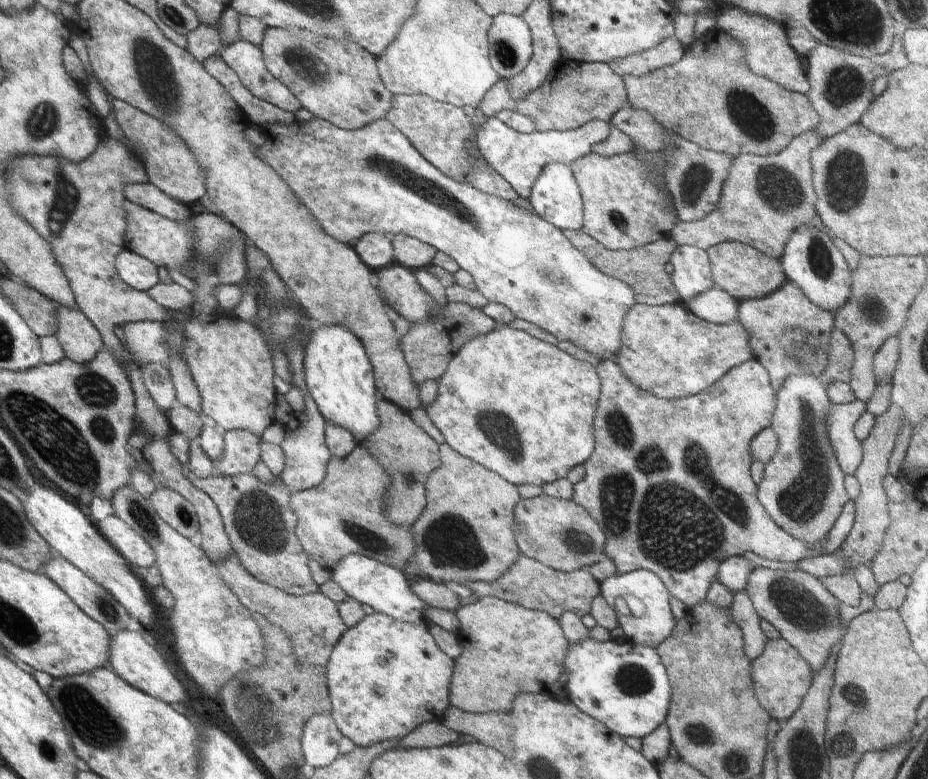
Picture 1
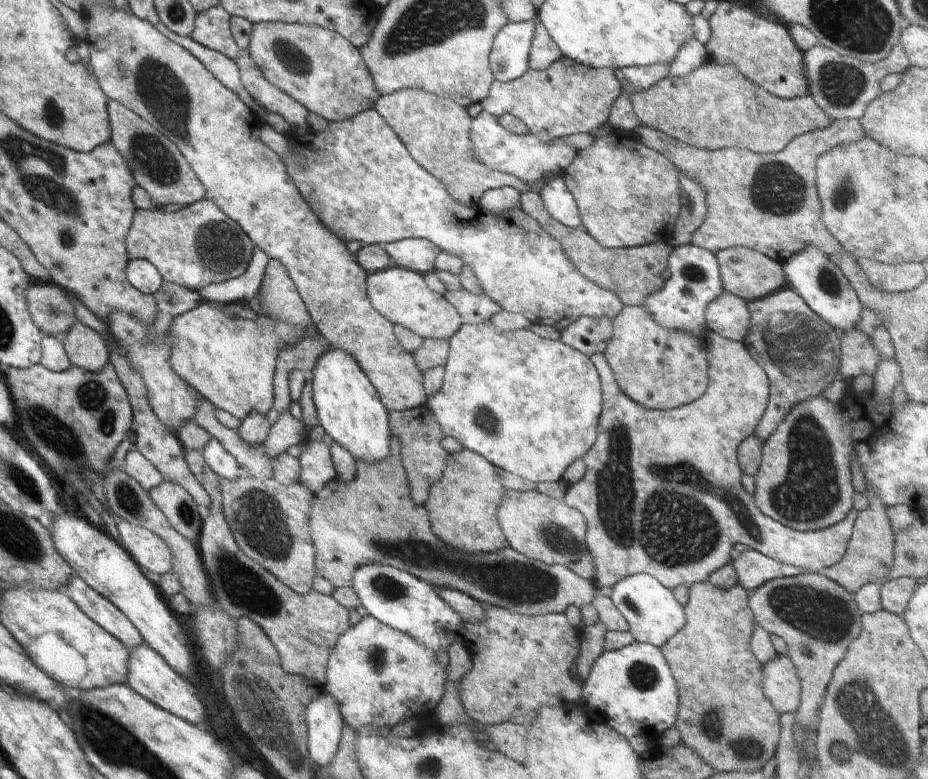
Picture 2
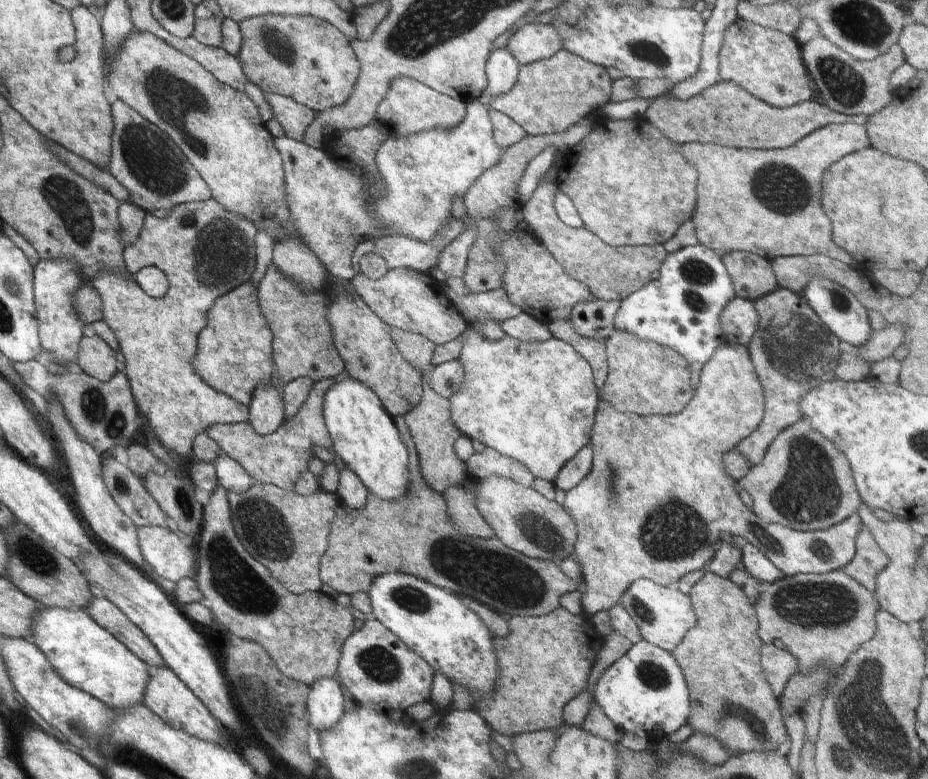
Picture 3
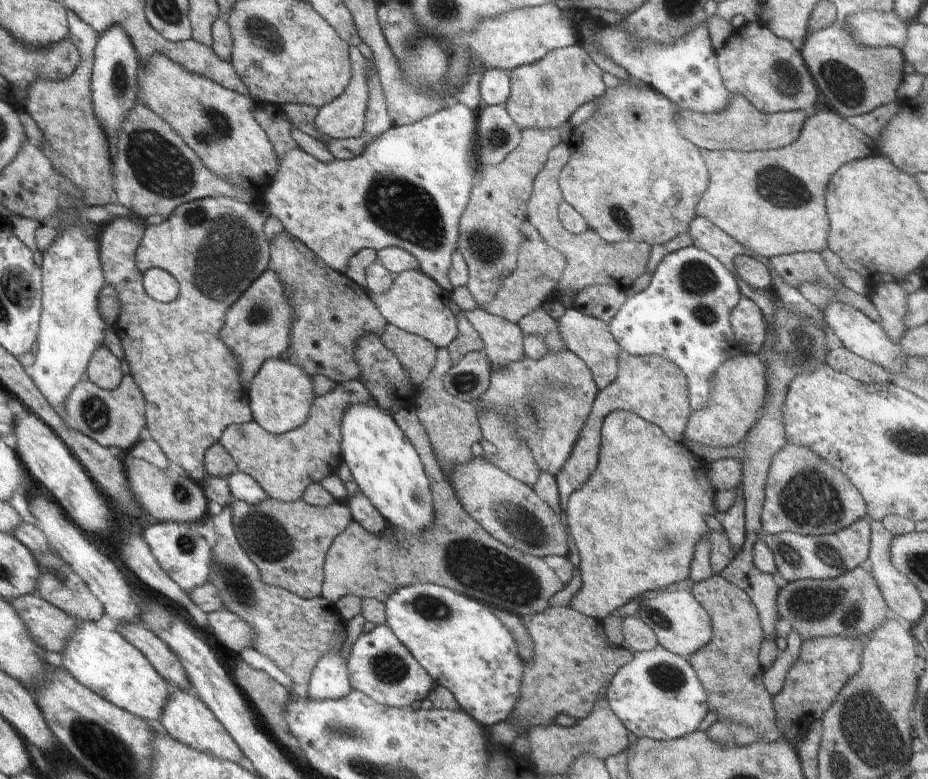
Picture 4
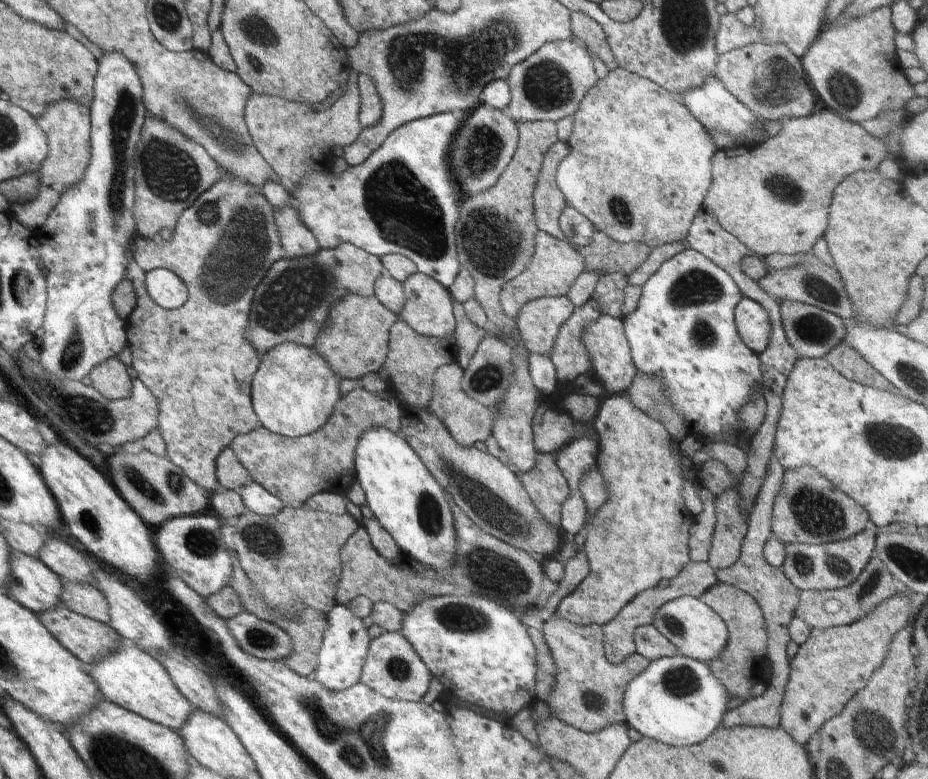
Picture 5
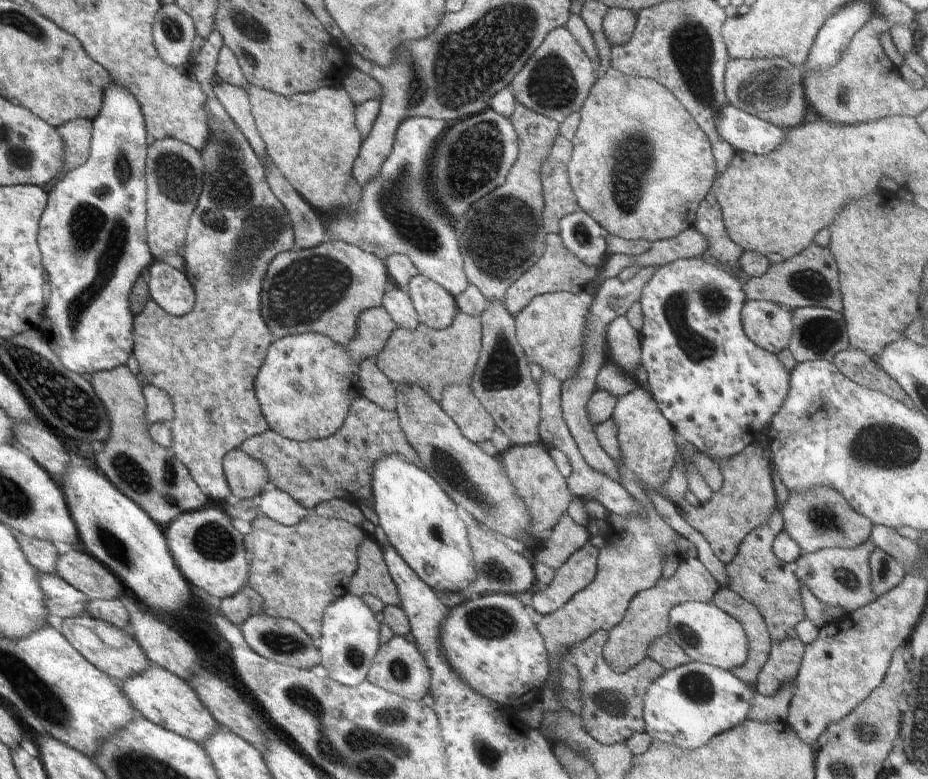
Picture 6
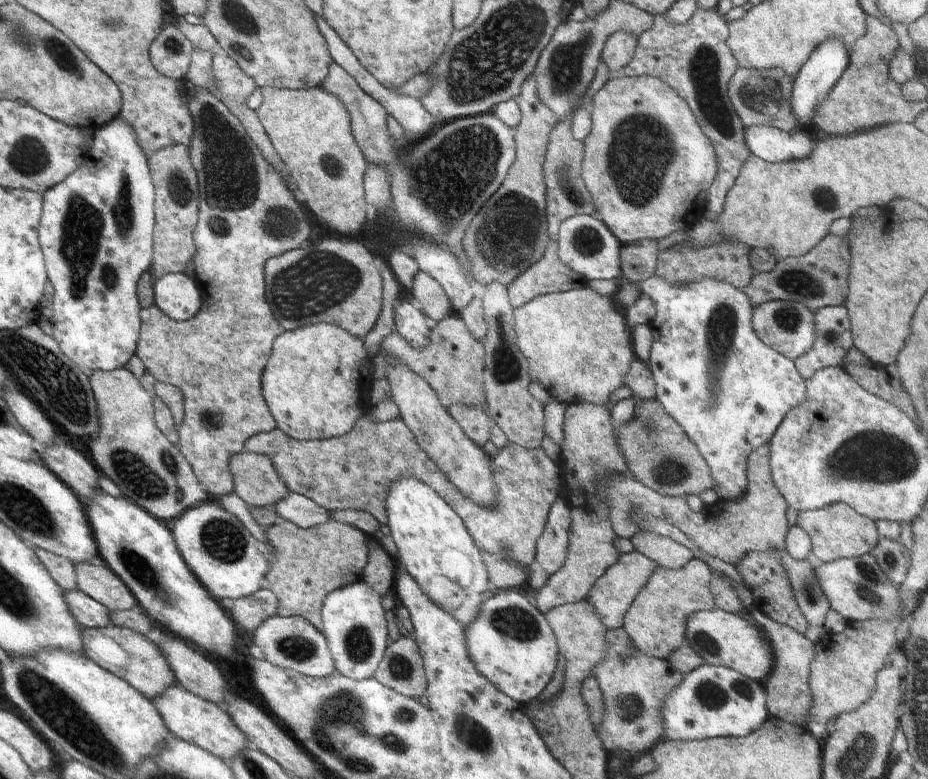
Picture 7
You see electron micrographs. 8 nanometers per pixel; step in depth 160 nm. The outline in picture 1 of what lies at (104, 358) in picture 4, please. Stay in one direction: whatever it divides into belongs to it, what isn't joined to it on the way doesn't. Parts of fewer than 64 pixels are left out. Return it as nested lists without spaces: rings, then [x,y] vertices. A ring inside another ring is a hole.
[[[55,304],[58,330],[54,336],[64,354],[78,364],[89,363],[104,348],[103,340],[92,321],[78,308]]]

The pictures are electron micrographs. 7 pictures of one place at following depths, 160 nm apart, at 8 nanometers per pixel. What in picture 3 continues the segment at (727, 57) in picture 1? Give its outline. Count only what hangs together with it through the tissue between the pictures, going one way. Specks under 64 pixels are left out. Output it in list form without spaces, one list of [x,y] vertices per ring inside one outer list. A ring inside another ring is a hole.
[[[722,80],[685,101],[668,94],[655,97],[654,103],[643,116],[664,136],[679,144],[714,143],[723,147],[747,149],[785,149],[813,130],[830,123],[856,123],[860,126],[868,123],[866,116],[843,115],[812,100],[783,109],[771,107],[736,83]]]

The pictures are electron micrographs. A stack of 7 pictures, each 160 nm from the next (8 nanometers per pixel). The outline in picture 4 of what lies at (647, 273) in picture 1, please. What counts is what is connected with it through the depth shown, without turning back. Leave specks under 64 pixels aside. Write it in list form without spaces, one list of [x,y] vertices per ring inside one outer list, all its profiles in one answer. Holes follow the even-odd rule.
[[[560,142],[553,146],[547,154],[542,170],[536,175],[531,195],[527,198],[527,220],[538,230],[541,239],[549,247],[559,250],[566,259],[566,268],[559,280],[558,292],[568,289],[575,294],[590,285],[611,283],[616,288],[626,290],[633,280],[645,274],[645,268],[651,253],[651,246],[636,241],[622,241],[609,243],[592,229],[582,234],[570,234],[559,219],[559,206],[563,201],[563,194],[559,187],[560,171],[570,158],[570,147]]]

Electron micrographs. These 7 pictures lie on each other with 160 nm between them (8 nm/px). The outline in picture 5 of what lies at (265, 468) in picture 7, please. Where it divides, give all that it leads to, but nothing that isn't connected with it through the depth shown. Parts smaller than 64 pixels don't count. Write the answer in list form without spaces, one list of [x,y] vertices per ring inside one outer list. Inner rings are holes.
[[[226,447],[218,455],[216,466],[219,484],[226,490],[236,491],[242,486],[254,482],[251,474],[244,468],[239,458],[236,458],[230,447]]]

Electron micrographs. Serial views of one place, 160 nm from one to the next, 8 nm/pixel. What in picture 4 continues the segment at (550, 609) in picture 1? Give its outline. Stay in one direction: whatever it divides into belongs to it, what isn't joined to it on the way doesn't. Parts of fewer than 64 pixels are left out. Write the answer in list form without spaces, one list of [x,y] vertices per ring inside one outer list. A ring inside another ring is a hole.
[[[415,408],[397,410],[391,417],[422,461],[434,497],[435,526],[422,537],[413,537],[386,524],[383,533],[376,536],[353,520],[328,549],[321,596],[332,604],[346,595],[385,602],[389,594],[400,587],[434,583],[523,619],[545,611],[550,599],[565,587],[554,569],[541,558],[502,544],[462,508],[433,453],[428,433],[416,416]]]

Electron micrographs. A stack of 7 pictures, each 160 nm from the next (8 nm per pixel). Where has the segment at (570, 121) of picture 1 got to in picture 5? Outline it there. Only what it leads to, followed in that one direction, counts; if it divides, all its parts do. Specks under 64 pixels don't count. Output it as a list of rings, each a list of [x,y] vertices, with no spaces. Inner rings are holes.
[[[570,39],[545,42],[534,54],[512,67],[506,80],[511,92],[507,113],[514,122],[557,122],[564,117],[573,117],[580,101],[598,79],[585,48]]]

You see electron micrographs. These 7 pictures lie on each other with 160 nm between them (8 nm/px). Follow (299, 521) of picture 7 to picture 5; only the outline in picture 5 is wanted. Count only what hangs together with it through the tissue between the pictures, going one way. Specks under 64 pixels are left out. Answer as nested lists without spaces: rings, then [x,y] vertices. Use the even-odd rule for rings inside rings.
[[[250,482],[236,492],[250,511],[262,516],[275,517],[286,508],[277,496],[268,492],[261,484],[256,482]]]

